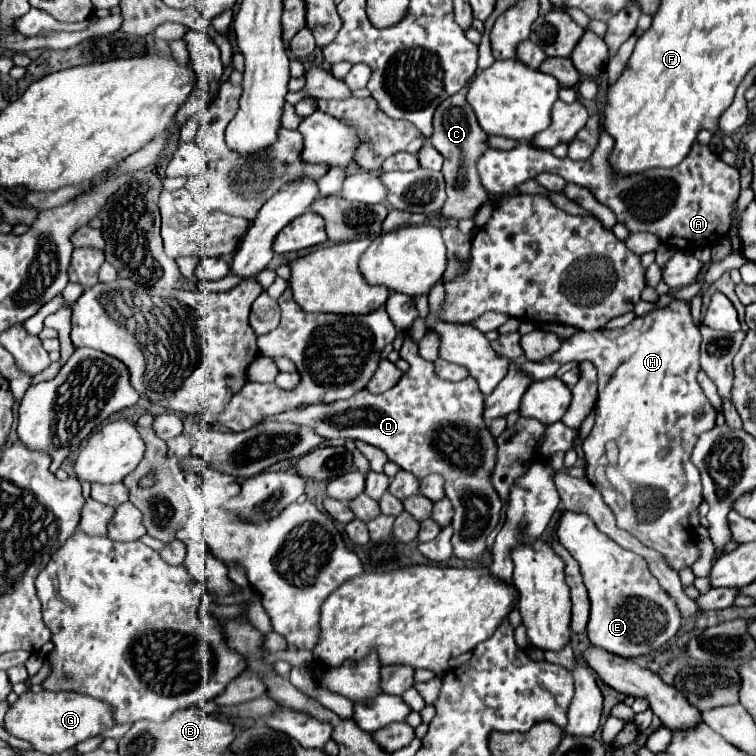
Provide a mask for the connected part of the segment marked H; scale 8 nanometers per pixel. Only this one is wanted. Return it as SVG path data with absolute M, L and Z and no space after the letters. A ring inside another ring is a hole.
M673 301L673 303L667 305L667 307L659 307L659 309L647 313L647 315L643 315L643 317L635 317L635 319L633 319L627 327L623 327L623 329L603 329L603 331L591 331L591 333L589 333L589 331L579 331L579 333L575 333L573 337L565 339L563 345L561 345L561 349L559 349L555 355L549 355L547 359L537 361L537 363L533 363L533 361L521 363L521 365L523 365L523 371L527 371L527 375L533 375L535 381L553 377L555 371L557 371L561 365L569 363L569 361L581 363L581 361L587 359L587 361L591 361L591 363L597 367L597 371L599 371L599 399L597 399L597 405L595 405L595 427L591 429L589 437L583 441L583 451L585 451L585 475L587 475L589 483L601 493L601 497L603 497L603 501L609 505L609 509L615 513L615 517L617 517L617 527L619 527L619 529L625 529L627 533L631 533L633 537L637 537L645 547L649 547L649 549L661 553L661 557L667 561L667 565L671 565L671 569L675 569L675 571L681 571L681 569L685 569L685 567L691 567L691 565L699 559L699 553L701 553L699 547L697 547L697 541L695 541L693 525L691 525L691 521L689 521L691 511L695 511L695 509L699 507L699 503L701 503L699 471L697 471L697 467L691 463L691 451L693 451L695 441L699 439L699 435L705 433L705 431L709 431L711 427L715 427L715 417L717 417L715 409L711 407L711 403L707 401L707 397L703 395L703 391L701 391L701 387L699 387L699 383L697 383L697 373L699 373L699 369L701 369L701 367L699 367L699 345L701 345L701 333L699 333L699 329L695 327L695 323L693 323L693 319L691 319L689 303L685 303L685 301ZM617 497L623 497L623 501L625 501L625 505L627 505L625 509L619 507L619 499L617 499Z

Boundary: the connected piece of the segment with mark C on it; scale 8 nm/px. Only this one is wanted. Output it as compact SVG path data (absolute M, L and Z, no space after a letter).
M475 75L467 81L467 85L447 97L435 111L433 115L433 135L431 135L431 143L433 147L445 157L445 163L443 163L443 177L445 177L445 183L447 183L447 201L441 209L441 215L443 217L449 217L449 219L475 219L479 207L489 201L489 193L481 187L481 179L479 179L479 173L477 173L477 161L479 157L489 149L487 145L487 133L479 127L477 123L477 117L473 113L473 107L467 103L467 89L471 85L471 81L475 79Z

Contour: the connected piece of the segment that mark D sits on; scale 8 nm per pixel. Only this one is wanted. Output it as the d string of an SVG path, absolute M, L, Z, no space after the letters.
M405 333L399 353L409 363L409 371L393 389L381 395L369 395L363 389L345 401L323 403L323 407L303 405L271 415L265 421L311 427L323 439L357 439L381 447L389 461L415 473L417 479L439 473L445 479L445 495L455 509L451 521L455 529L453 551L459 559L479 559L485 551L487 535L499 523L501 511L501 499L491 485L497 443L483 419L485 401L481 403L475 379L465 377L453 383L437 377L433 363L419 355L419 347L409 333Z

